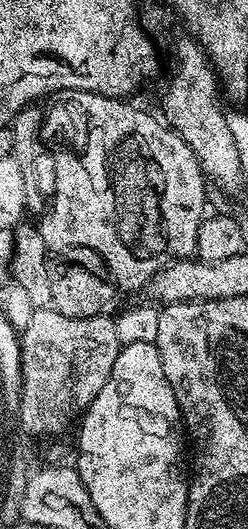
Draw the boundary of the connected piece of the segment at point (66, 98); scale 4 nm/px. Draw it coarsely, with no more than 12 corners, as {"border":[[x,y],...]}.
{"border":[[60,91],[37,224],[143,290],[197,252],[207,176],[157,114]]}

